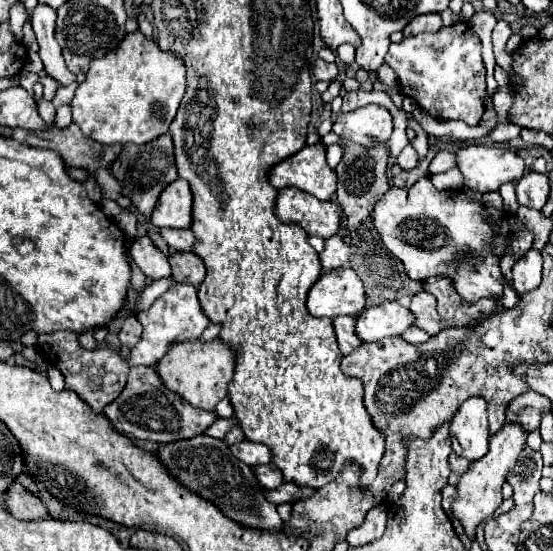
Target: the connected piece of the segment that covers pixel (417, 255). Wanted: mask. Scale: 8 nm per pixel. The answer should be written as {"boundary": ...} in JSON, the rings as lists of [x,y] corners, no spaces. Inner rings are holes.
{"boundary":[[[429,179],[417,181],[409,189],[391,185],[375,205],[373,225],[385,247],[403,261],[411,279],[447,277],[467,303],[503,293],[499,255],[493,251],[493,245],[501,243],[503,237],[499,237],[495,225],[489,225],[485,205],[467,197],[463,191],[439,191]]]}

